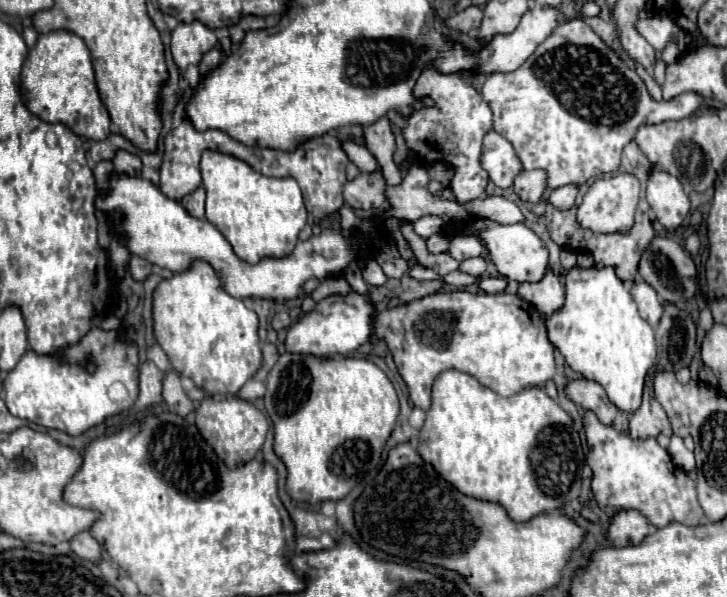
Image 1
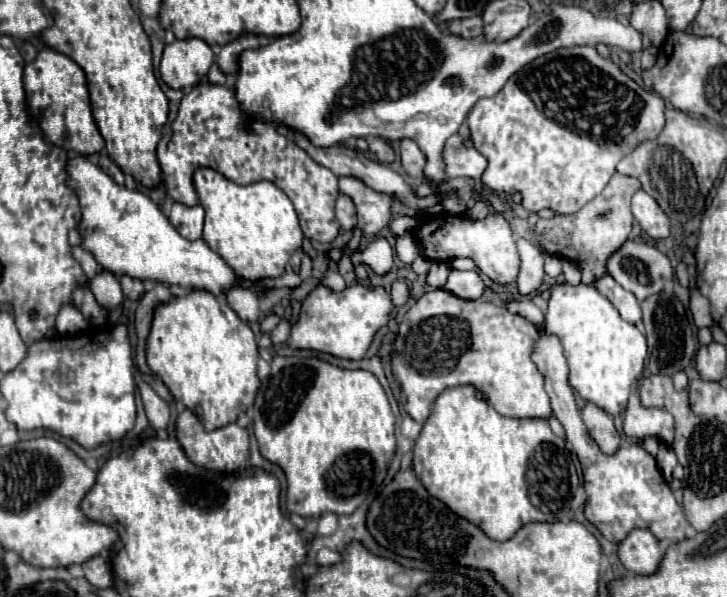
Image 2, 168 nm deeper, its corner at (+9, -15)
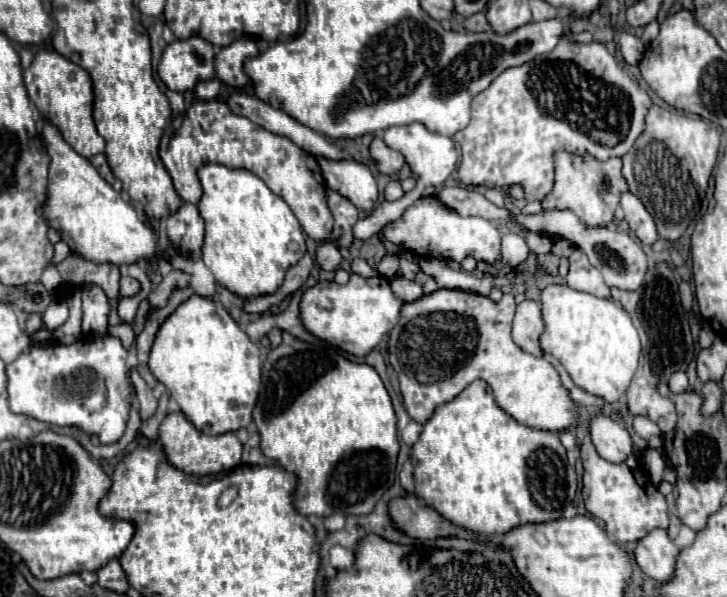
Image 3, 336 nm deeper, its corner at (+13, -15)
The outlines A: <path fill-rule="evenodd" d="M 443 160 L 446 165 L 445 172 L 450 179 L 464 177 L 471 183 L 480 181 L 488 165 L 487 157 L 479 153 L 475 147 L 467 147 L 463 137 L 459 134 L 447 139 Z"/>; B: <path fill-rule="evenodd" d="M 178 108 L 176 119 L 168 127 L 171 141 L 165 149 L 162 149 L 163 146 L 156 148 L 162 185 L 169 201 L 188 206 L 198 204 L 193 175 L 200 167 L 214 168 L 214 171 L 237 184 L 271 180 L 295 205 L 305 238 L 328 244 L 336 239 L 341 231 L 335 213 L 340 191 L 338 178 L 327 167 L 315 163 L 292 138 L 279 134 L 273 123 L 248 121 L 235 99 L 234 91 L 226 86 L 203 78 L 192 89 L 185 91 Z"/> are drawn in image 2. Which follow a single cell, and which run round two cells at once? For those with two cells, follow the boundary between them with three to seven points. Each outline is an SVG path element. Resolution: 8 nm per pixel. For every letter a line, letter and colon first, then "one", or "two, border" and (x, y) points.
A: one
B: one

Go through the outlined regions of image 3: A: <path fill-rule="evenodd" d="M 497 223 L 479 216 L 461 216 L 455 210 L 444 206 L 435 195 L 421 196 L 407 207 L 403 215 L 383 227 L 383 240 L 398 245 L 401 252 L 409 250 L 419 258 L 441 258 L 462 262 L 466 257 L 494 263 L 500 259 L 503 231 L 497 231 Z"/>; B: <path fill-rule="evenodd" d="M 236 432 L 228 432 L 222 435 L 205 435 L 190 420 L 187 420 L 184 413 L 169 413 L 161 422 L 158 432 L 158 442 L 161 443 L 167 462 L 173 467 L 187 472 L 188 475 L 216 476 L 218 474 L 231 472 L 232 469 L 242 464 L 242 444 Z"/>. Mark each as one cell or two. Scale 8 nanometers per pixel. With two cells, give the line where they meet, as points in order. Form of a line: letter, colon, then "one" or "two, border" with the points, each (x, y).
A: one
B: one

